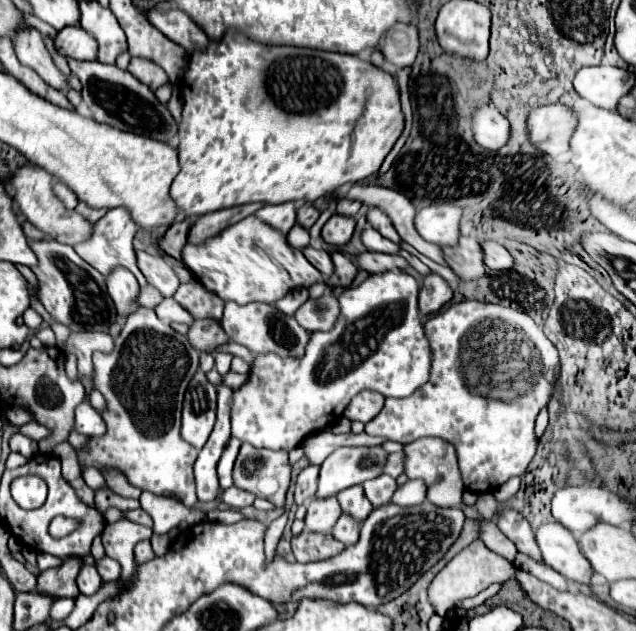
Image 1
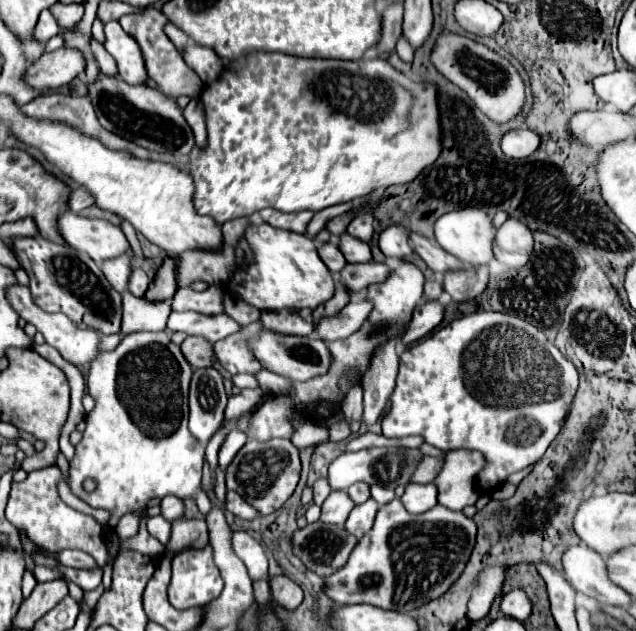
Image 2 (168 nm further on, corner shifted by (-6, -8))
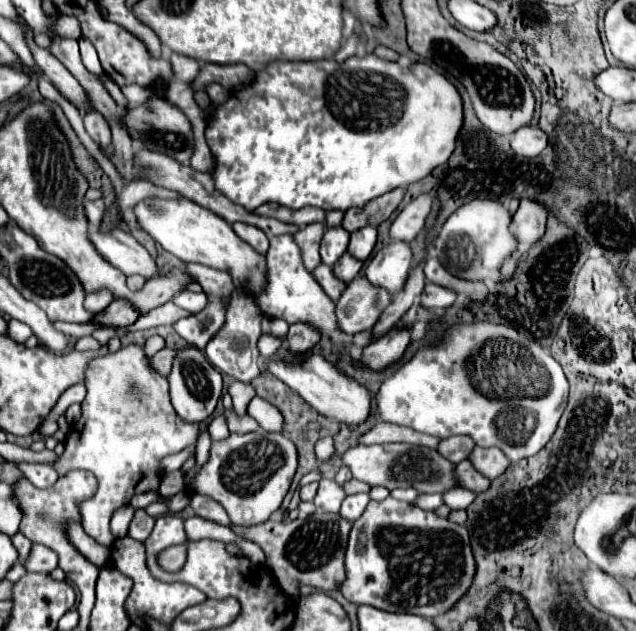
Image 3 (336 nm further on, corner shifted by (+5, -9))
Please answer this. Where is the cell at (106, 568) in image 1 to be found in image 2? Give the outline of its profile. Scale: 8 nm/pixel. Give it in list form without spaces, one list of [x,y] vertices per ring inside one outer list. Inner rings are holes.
[[[64,550],[60,552],[58,560],[64,564],[64,566],[70,566],[70,568],[84,568],[84,570],[92,570],[92,568],[100,568],[96,564],[96,560],[92,560],[90,554],[84,554],[80,550]]]

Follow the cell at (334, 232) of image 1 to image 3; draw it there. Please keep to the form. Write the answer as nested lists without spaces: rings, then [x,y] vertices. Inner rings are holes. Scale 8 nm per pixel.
[[[345,253],[345,255],[341,255],[341,259],[333,265],[333,273],[337,275],[339,281],[349,283],[349,281],[353,281],[353,279],[359,275],[361,265],[363,265],[361,261],[357,261],[357,259],[351,257],[349,253]]]

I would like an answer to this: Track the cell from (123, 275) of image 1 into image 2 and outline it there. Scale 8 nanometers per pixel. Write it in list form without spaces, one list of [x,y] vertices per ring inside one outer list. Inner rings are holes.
[[[136,268],[136,270],[132,272],[132,276],[130,276],[130,282],[128,282],[128,290],[130,290],[134,296],[142,298],[142,296],[146,294],[148,286],[150,286],[150,280],[148,280],[146,272],[144,272],[142,268]]]

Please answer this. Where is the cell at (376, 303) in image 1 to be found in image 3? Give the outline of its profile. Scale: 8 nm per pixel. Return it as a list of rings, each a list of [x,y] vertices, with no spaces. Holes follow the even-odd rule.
[[[391,241],[381,251],[375,253],[375,257],[365,269],[365,277],[373,285],[381,285],[391,295],[395,295],[405,285],[411,259],[413,259],[413,253],[411,253],[409,243]]]

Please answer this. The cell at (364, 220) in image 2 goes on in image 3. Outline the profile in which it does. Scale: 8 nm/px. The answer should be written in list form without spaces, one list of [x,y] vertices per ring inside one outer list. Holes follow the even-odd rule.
[[[363,227],[359,231],[353,231],[347,253],[357,257],[359,261],[365,261],[373,251],[375,241],[377,241],[377,229],[375,227]]]

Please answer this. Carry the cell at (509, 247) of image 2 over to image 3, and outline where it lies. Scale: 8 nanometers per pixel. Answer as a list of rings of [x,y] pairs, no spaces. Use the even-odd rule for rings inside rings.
[[[523,199],[517,213],[513,215],[513,233],[519,241],[521,249],[531,247],[537,243],[545,233],[549,213],[545,213],[545,205],[537,205],[537,201]]]

